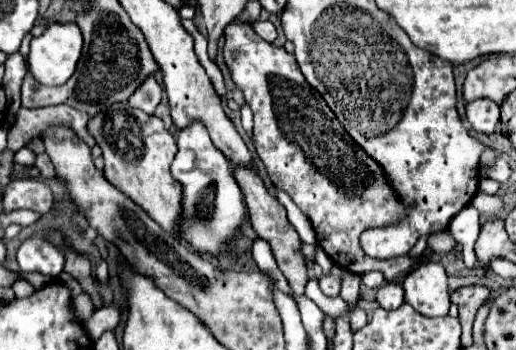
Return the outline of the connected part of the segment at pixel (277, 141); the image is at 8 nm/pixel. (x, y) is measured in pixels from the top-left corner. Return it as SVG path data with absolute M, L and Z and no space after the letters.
M232 22L224 30L224 48L222 48L224 64L232 76L232 82L244 92L246 102L254 112L254 148L264 162L270 180L276 188L284 190L294 204L310 218L318 244L326 250L326 254L334 260L334 264L348 268L352 274L366 274L366 272L382 272L386 282L396 282L404 278L404 274L414 268L416 260L408 256L390 258L390 260L374 260L364 254L358 246L358 236L368 228L386 226L388 222L396 222L404 216L406 206L398 202L398 196L390 188L384 178L382 168L346 134L342 124L336 120L334 112L328 108L324 98L306 82L302 76L296 58L288 54L284 48L276 48L274 44L264 42L250 30L250 24Z

